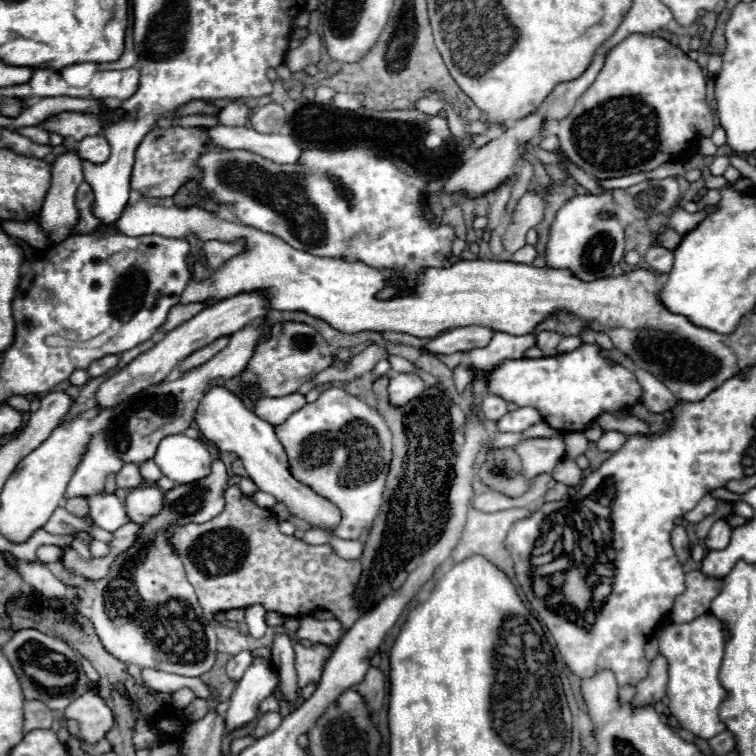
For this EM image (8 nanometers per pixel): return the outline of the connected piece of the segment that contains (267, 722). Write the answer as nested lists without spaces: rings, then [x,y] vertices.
[[[276,710],[276,712],[266,712],[266,714],[262,714],[262,716],[258,718],[258,724],[256,724],[252,736],[254,736],[254,738],[262,738],[262,736],[270,734],[272,730],[276,730],[276,728],[282,724],[282,720],[284,720],[284,716],[282,716],[278,710]]]

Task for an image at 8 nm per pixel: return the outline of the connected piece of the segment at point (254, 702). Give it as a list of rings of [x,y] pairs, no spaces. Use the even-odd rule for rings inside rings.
[[[254,658],[254,664],[238,680],[230,696],[230,708],[224,714],[226,730],[232,732],[252,722],[258,716],[258,704],[266,696],[274,694],[276,688],[278,688],[278,674],[272,668],[270,660]]]

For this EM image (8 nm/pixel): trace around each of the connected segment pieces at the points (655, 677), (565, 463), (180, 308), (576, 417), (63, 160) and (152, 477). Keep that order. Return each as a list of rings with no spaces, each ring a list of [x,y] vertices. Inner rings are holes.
[[[656,656],[650,664],[648,676],[636,686],[636,694],[632,698],[634,708],[642,706],[654,706],[658,700],[664,698],[666,694],[666,684],[668,684],[668,670],[666,670],[666,660],[662,656]]]
[[[562,458],[556,466],[556,470],[552,472],[552,478],[556,482],[564,482],[566,486],[578,486],[582,482],[582,470],[576,466],[574,460]]]
[[[176,304],[176,306],[172,306],[170,312],[168,312],[166,322],[164,322],[158,330],[160,330],[160,332],[170,332],[172,328],[176,328],[176,326],[180,326],[182,322],[190,320],[192,316],[196,316],[204,306],[208,306],[208,304]]]
[[[582,344],[572,352],[548,358],[506,360],[490,376],[490,392],[498,392],[506,402],[532,406],[558,432],[584,432],[600,414],[628,410],[642,400],[642,388],[636,376],[616,360],[600,356],[598,344]]]
[[[64,140],[64,148],[66,148],[66,152],[60,154],[56,158],[56,162],[52,164],[52,186],[48,190],[48,196],[46,196],[42,212],[40,212],[40,228],[48,234],[48,238],[52,242],[62,242],[66,236],[72,234],[72,228],[78,222],[78,210],[74,204],[74,194],[76,194],[76,188],[80,186],[80,182],[84,180],[82,164],[80,164],[80,158],[78,158],[74,146]]]
[[[146,460],[146,462],[140,466],[140,474],[142,474],[142,478],[144,478],[146,482],[156,482],[156,480],[162,476],[160,468],[158,468],[152,460]]]

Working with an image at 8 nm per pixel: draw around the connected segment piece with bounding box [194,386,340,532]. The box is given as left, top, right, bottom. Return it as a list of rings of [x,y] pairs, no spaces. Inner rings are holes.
[[[224,386],[210,388],[206,392],[206,396],[202,398],[194,418],[198,422],[200,432],[210,442],[214,442],[220,450],[234,452],[244,462],[244,468],[246,468],[248,476],[256,482],[258,490],[272,494],[278,502],[284,502],[294,516],[306,520],[312,526],[324,528],[326,532],[330,532],[334,528],[334,524],[338,524],[338,520],[340,520],[338,508],[334,504],[330,504],[326,498],[318,496],[314,490],[306,488],[304,484],[298,484],[298,480],[294,480],[294,476],[290,476],[290,470],[286,468],[286,456],[282,452],[282,444],[278,444],[272,424],[268,424],[266,420],[258,418],[252,410],[248,410],[240,402],[238,396],[228,392]]]

